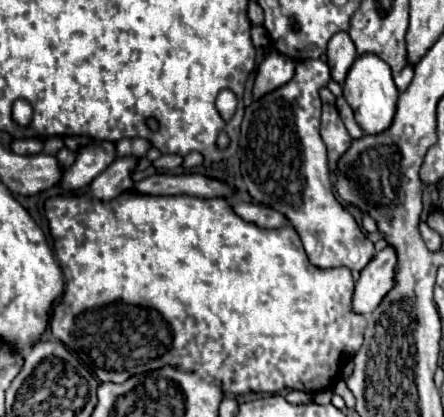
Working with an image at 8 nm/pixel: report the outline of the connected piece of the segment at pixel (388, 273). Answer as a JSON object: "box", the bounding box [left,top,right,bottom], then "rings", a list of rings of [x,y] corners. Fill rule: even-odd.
{"box":[352,246,398,314],"rings":[[[394,246],[380,250],[374,260],[360,272],[352,308],[358,314],[370,314],[396,284],[398,254]]]}

